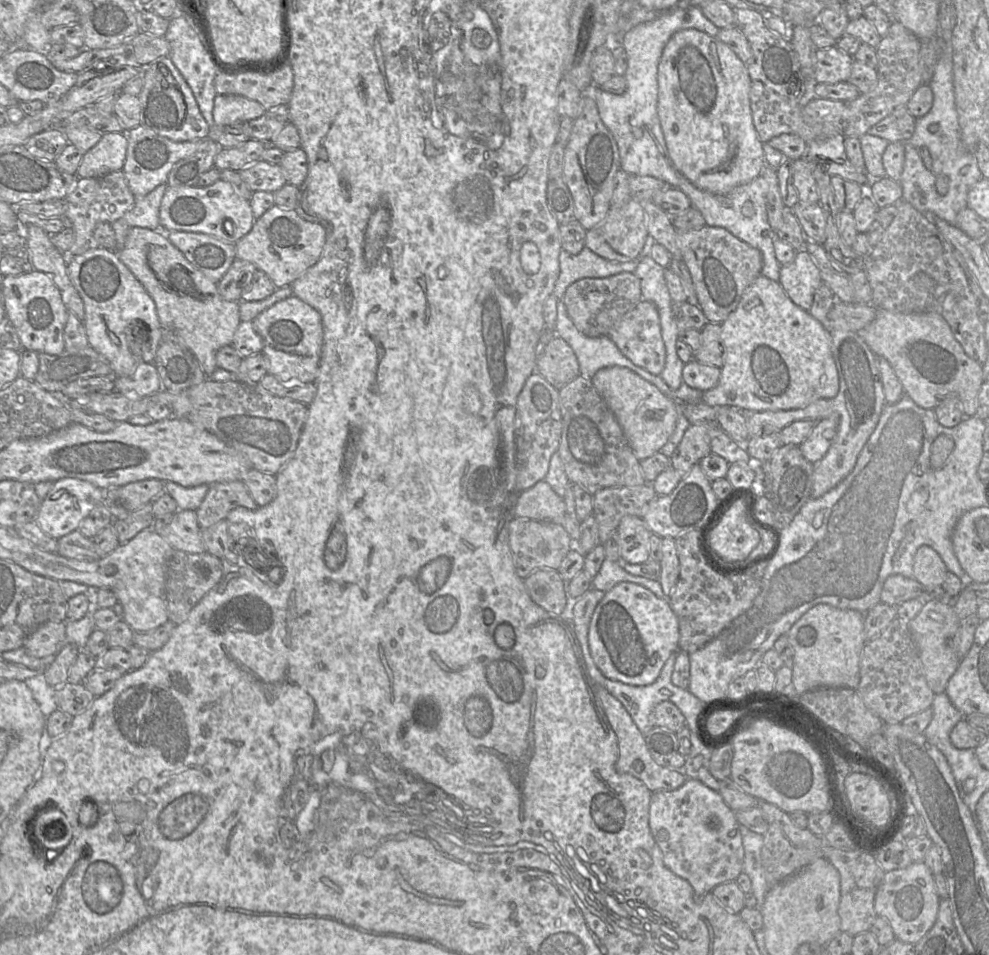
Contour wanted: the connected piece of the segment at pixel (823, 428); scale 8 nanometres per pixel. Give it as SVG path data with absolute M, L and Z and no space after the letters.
M833 418L816 421L810 435L798 446L802 455L812 464L822 459L837 433L837 422Z

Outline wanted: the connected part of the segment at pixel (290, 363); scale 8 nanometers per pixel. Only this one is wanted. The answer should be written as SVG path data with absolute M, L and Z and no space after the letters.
M295 295L261 312L253 325L263 340L262 355L269 374L282 382L312 382L318 375L324 334L320 313Z

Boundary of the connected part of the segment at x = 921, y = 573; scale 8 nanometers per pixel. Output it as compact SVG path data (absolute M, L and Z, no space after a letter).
M921 546L913 561L913 579L925 589L938 591L942 586L948 569L939 554L928 546Z

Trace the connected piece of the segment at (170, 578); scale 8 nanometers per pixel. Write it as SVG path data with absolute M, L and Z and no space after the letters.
M174 550L171 558L168 561L165 582L168 620L176 625L182 623L187 618L192 608L200 601L200 599L220 581L222 574L223 563L218 557L207 552L195 554Z

